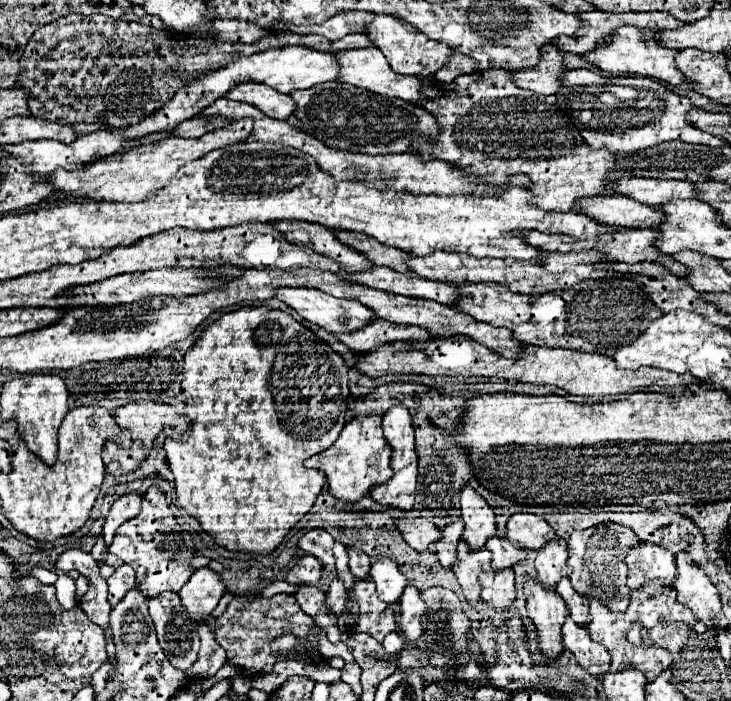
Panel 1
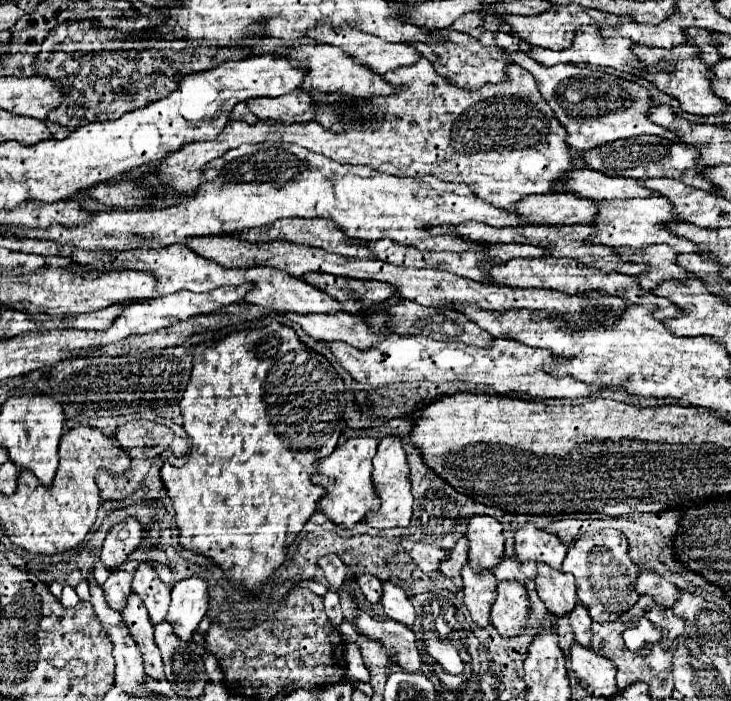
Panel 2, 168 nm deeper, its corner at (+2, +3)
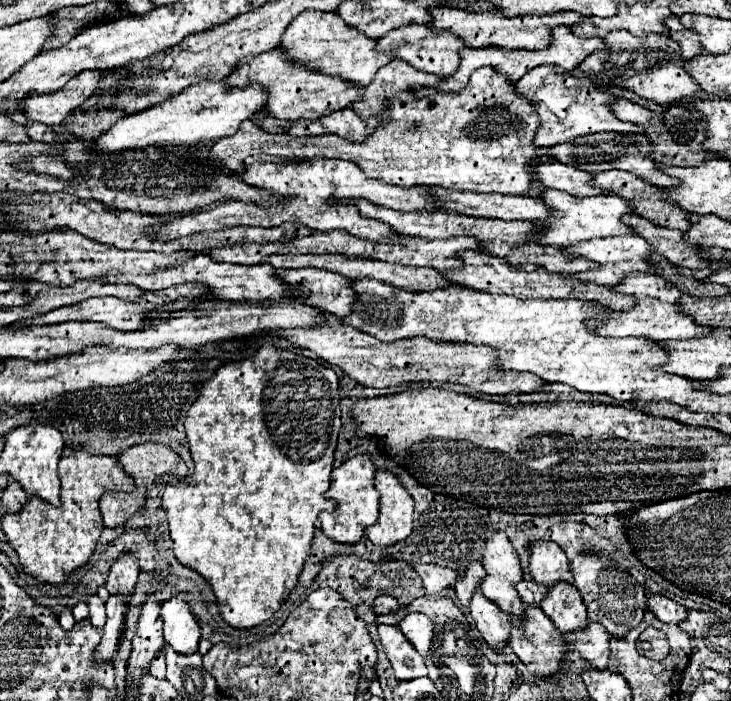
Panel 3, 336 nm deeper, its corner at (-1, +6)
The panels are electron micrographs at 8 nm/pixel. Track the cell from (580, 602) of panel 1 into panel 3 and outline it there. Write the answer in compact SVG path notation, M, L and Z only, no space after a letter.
M588 624L582 632L574 632L576 652L596 670L606 670L610 658L610 634L600 624Z

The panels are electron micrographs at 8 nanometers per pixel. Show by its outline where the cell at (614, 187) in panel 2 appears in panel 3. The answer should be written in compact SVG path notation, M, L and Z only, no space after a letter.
M538 162L534 164L536 180L546 188L556 188L572 196L596 196L598 188L590 184L590 174L578 168L570 168L558 162Z

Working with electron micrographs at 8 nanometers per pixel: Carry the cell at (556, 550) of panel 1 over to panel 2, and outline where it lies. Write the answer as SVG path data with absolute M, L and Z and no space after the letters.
M537 563L537 593L553 615L565 615L577 603L575 581L571 573L555 571L547 563Z

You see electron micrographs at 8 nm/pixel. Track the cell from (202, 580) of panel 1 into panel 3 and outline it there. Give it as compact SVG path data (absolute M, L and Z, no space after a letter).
M176 594L160 608L164 640L178 654L194 654L200 642L200 626L186 604L186 596L188 594Z

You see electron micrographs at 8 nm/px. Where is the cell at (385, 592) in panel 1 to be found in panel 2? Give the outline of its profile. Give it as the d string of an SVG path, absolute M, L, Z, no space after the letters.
M391 579L383 581L381 605L383 605L387 617L391 617L395 621L401 621L401 623L407 623L409 627L413 625L413 621L415 621L415 609L411 605L409 597L405 595L405 591L399 585L395 585Z

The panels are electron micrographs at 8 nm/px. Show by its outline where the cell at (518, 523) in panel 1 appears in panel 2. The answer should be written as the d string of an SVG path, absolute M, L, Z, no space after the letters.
M527 523L523 529L515 531L515 555L523 561L543 561L551 567L561 569L567 547L559 541L557 535L551 535L543 529L537 529L533 523Z

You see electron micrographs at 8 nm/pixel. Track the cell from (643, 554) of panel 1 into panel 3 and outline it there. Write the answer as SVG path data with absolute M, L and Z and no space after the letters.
M662 596L648 598L648 610L664 624L680 624L688 616L688 612L678 602Z

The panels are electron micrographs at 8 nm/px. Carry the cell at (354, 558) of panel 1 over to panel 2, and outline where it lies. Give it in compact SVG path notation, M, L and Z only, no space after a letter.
M359 573L355 579L357 579L363 595L367 597L367 601L377 605L381 599L381 581L371 573Z

